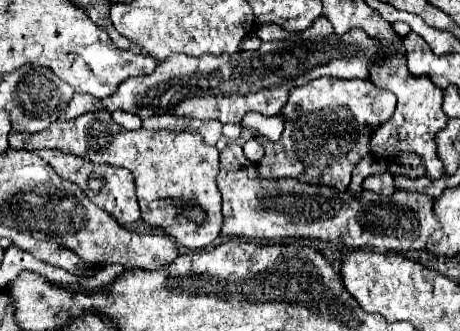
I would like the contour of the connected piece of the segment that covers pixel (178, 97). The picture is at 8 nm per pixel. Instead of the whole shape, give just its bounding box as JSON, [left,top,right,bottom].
[64,29,384,123]

